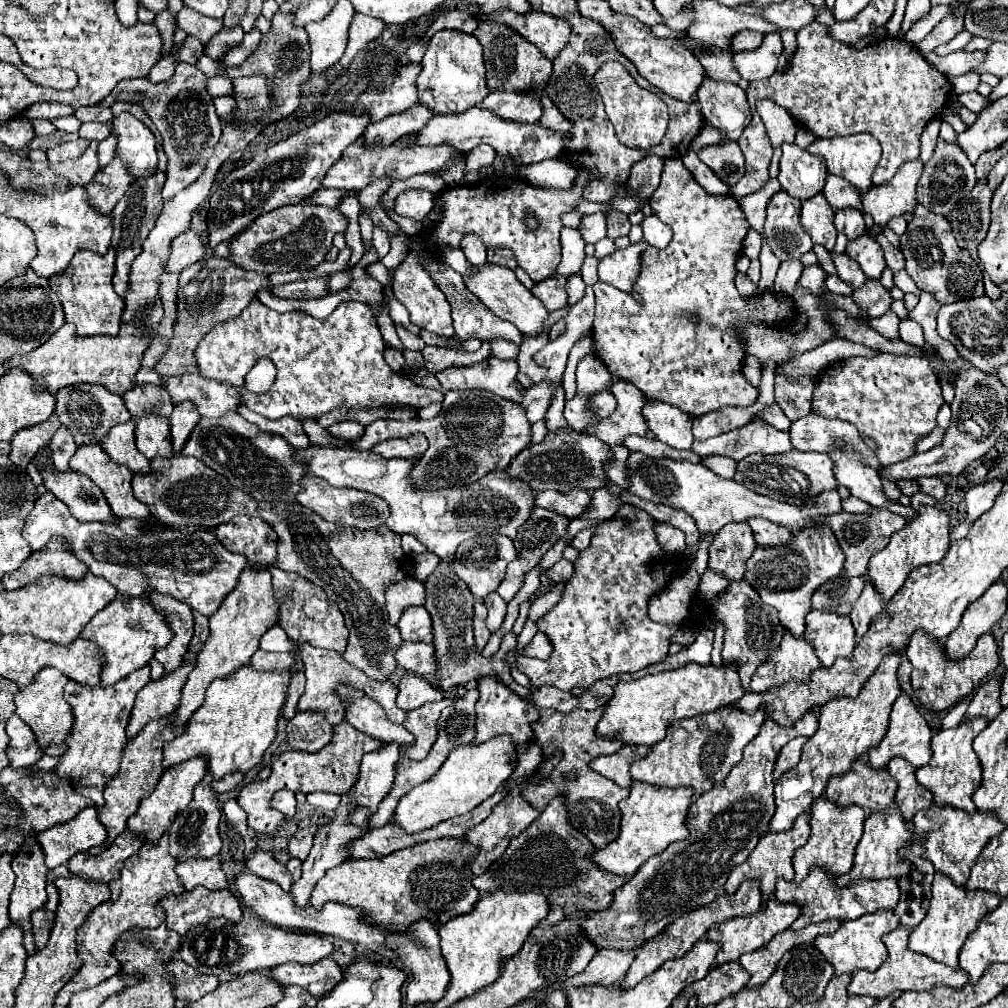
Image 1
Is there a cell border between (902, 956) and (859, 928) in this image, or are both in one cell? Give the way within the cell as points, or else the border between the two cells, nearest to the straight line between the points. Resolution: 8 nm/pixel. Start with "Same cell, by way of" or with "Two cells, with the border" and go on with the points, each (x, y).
Two cells, with the border (853, 974), (861, 970), (875, 971), (884, 963), (887, 957), (887, 949), (883, 938), (900, 924)

